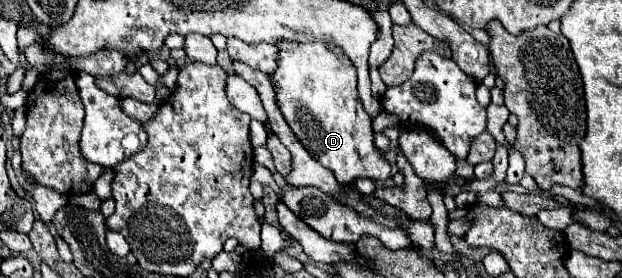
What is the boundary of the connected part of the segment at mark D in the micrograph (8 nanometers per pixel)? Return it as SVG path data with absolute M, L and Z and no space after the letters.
M279 40L277 44L277 70L271 74L271 82L275 86L275 100L285 116L285 122L297 136L297 140L305 146L307 152L313 154L325 168L329 168L339 184L351 184L355 178L389 178L391 166L385 158L379 156L373 144L373 128L371 116L365 112L363 102L357 94L357 78L355 66L351 60L339 50L339 46L323 44L323 42L295 42L295 40Z

